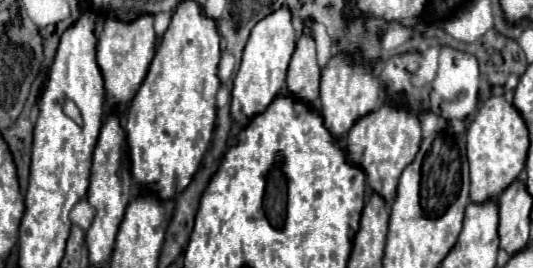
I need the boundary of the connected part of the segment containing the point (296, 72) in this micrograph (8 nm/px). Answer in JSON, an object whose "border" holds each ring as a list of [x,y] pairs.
{"border":[[[304,28],[296,50],[292,54],[288,66],[288,92],[296,98],[314,104],[318,100],[318,84],[320,84],[320,66],[316,62],[316,42],[312,28]]]}

